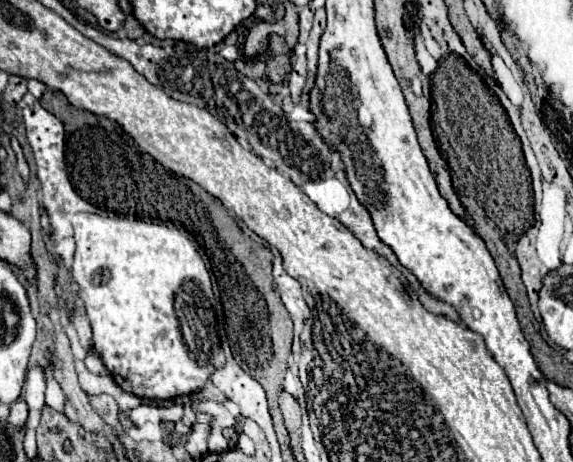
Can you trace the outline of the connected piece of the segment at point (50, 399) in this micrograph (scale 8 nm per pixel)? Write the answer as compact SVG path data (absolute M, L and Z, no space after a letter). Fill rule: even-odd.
M49 364L45 368L45 380L47 380L47 392L45 392L45 404L55 408L57 412L63 414L63 406L65 406L65 396L61 392L61 388L57 386L55 378L53 378L53 364Z

